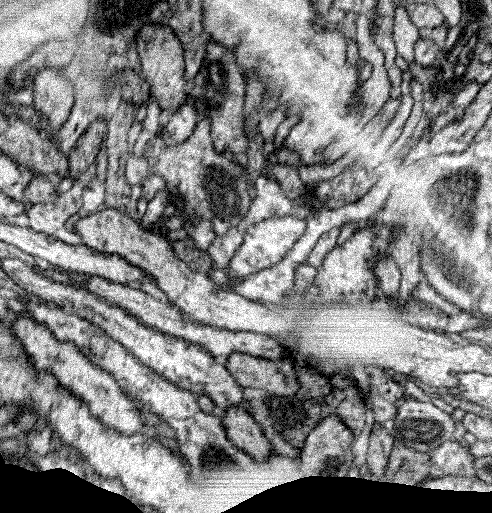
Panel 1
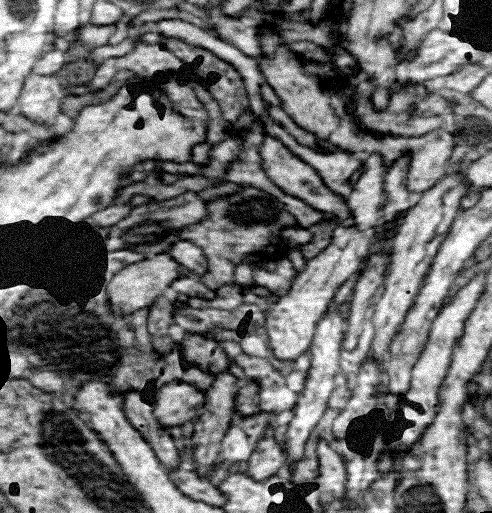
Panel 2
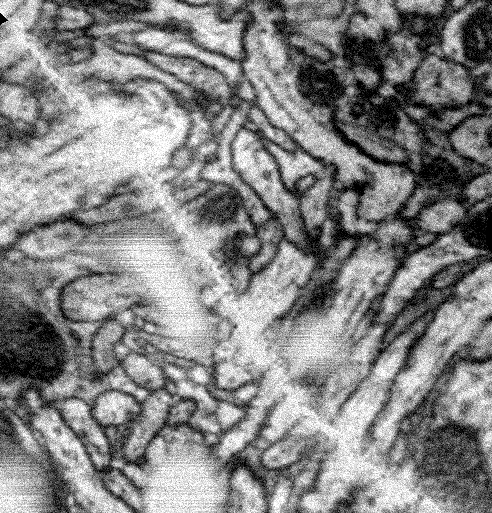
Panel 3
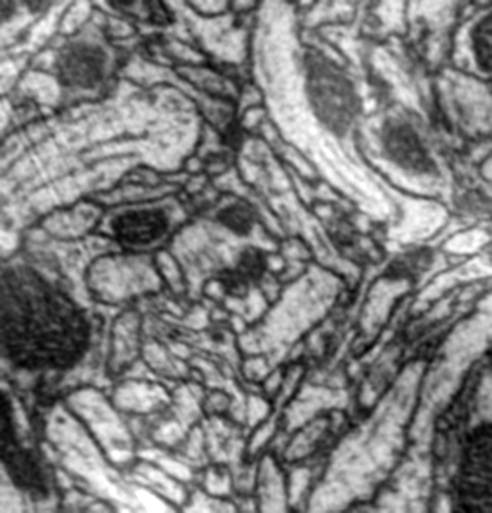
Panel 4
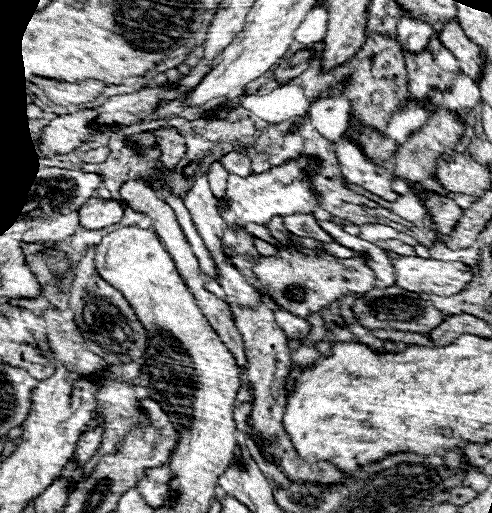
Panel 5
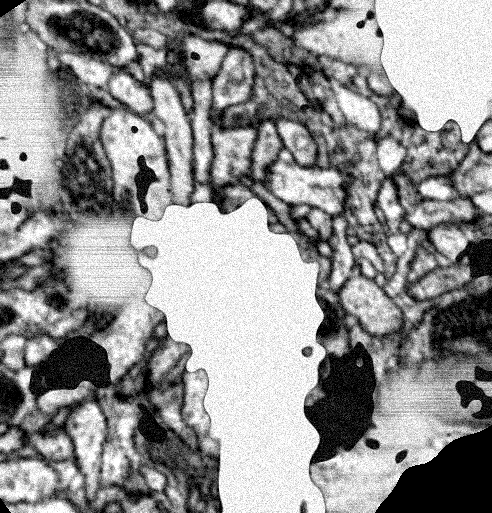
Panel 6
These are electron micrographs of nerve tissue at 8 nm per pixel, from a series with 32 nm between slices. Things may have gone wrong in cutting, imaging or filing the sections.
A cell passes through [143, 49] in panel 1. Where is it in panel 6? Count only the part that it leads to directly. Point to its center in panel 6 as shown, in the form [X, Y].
[360, 295]

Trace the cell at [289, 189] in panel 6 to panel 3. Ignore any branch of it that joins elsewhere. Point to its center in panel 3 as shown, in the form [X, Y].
[242, 357]

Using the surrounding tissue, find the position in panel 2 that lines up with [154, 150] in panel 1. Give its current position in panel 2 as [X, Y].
[210, 278]

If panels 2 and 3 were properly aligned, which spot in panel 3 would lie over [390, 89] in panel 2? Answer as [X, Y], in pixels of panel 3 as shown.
[370, 103]

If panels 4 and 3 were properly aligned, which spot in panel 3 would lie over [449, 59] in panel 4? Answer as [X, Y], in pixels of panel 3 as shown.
[438, 48]

